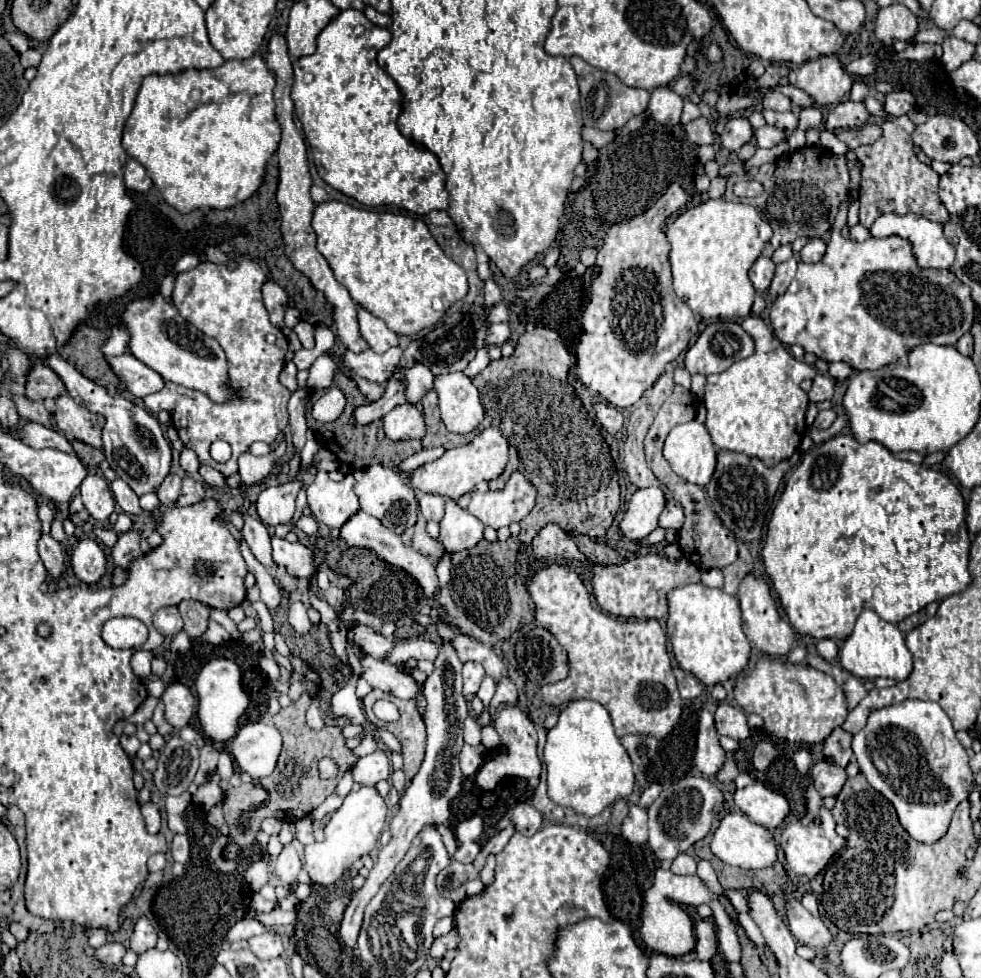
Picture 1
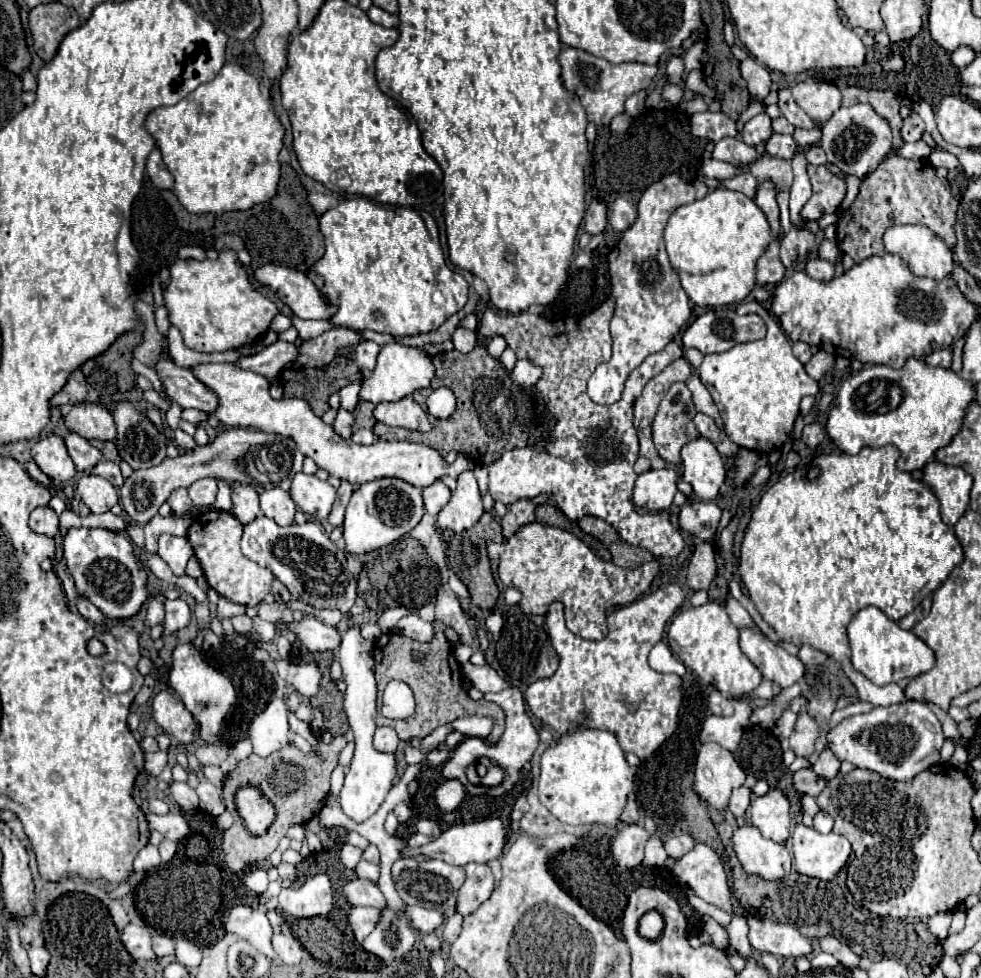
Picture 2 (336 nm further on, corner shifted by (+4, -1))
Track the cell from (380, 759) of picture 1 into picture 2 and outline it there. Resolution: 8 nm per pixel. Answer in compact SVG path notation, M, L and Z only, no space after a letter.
M383 726L383 728L377 728L375 738L373 738L373 746L375 746L375 750L379 750L379 752L389 752L389 754L393 754L393 752L397 750L397 746L399 746L399 738L397 738L397 734L395 734L393 728Z

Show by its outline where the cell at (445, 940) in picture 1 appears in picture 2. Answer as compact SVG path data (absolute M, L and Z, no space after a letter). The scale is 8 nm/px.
M467 864L467 880L459 890L457 912L465 918L473 914L493 892L493 874L487 864Z

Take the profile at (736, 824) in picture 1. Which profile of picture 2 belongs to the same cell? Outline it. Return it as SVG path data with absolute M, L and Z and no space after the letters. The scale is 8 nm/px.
M739 826L731 840L735 856L747 874L757 874L765 880L781 880L791 872L789 848L763 838L755 826Z

